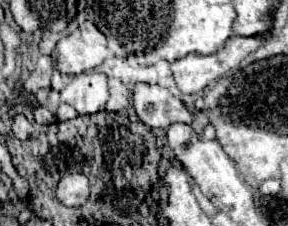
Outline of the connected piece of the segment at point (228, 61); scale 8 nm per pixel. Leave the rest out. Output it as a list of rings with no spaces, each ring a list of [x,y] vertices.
[[[234,35],[228,43],[210,57],[202,55],[186,55],[172,63],[172,75],[182,93],[194,95],[214,83],[216,79],[224,77],[228,71],[238,67],[238,63],[256,51],[266,41],[266,35],[256,35],[256,39],[244,39]]]

